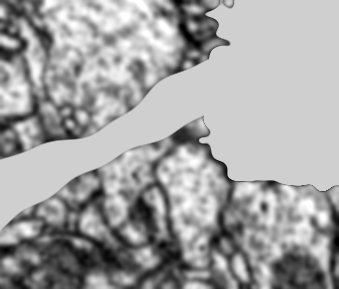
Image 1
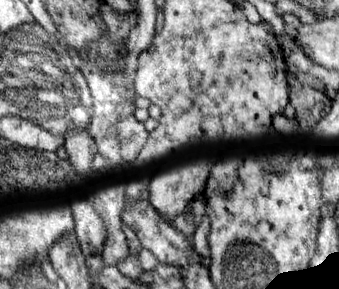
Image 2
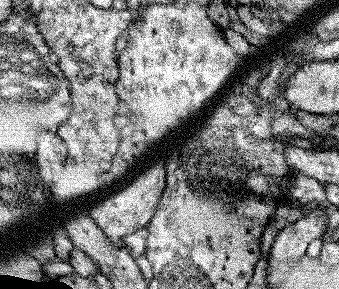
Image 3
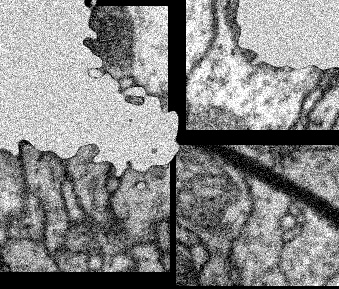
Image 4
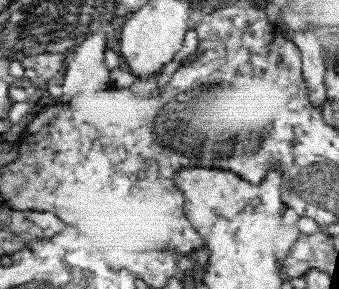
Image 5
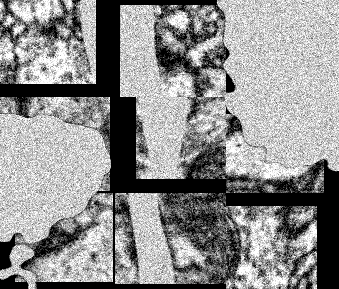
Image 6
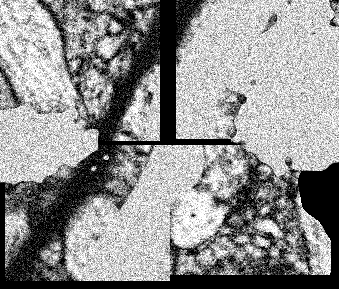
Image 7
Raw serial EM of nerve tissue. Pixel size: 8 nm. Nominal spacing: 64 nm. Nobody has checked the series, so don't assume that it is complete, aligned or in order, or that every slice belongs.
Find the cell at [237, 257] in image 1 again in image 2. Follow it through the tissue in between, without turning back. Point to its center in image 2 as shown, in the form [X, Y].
[200, 241]

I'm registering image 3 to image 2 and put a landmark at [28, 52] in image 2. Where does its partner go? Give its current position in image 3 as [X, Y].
[9, 52]

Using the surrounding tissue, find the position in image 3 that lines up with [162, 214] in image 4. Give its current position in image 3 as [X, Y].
[139, 228]

